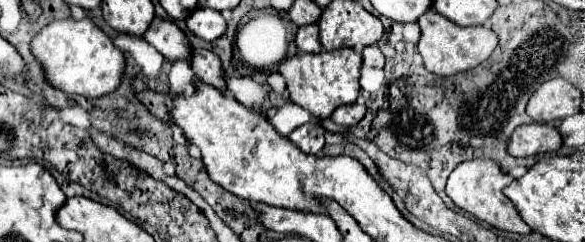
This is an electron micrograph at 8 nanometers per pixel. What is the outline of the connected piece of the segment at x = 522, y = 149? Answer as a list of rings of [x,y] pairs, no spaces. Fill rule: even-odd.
[[[529,123],[513,131],[507,151],[513,157],[529,157],[539,153],[553,153],[563,145],[559,131],[547,123]]]

